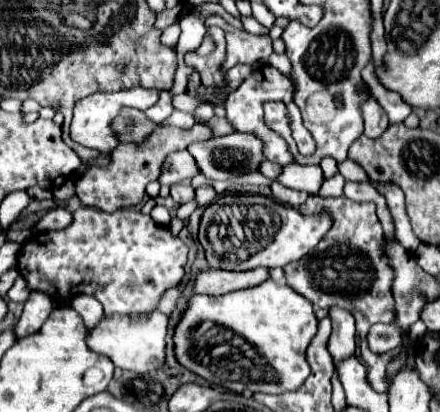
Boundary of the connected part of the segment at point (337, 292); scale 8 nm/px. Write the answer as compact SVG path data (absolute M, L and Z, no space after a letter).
M310 194L308 200L300 206L300 212L314 214L322 208L328 208L332 214L332 228L330 232L318 242L318 246L308 252L308 256L284 266L286 282L290 288L294 288L298 294L302 294L306 300L310 300L318 308L330 310L332 306L348 310L356 318L356 334L358 334L358 348L368 370L368 382L376 392L388 392L390 382L394 374L388 374L388 364L398 358L400 354L406 354L406 366L402 370L414 370L416 362L416 346L410 346L406 328L402 332L402 344L400 348L394 348L392 354L372 354L366 346L366 332L372 324L384 322L394 324L396 322L396 310L394 310L394 296L392 296L392 280L394 270L390 266L388 254L384 252L384 232L376 218L376 206L374 204L360 204L352 202L346 196L338 198L322 198L320 194Z

